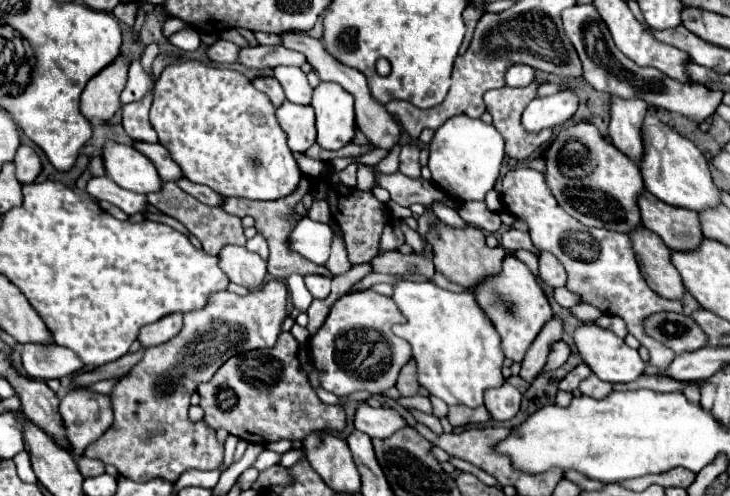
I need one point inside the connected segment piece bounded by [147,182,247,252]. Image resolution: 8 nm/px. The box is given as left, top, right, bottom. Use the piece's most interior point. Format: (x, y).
(213, 227)

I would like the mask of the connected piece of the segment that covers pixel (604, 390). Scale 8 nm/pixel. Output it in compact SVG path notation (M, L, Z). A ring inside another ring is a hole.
M591 374L589 378L585 378L581 384L579 384L579 390L583 392L583 394L587 394L587 396L591 396L591 398L605 398L605 396L609 396L611 392L613 392L613 384L609 384L609 382L603 382L603 380L599 380L595 374Z

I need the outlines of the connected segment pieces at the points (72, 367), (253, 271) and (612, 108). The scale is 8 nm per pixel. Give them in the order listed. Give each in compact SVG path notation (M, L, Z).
M55 342L49 344L25 344L23 346L23 368L35 380L51 380L71 376L85 364L75 352Z
M227 246L219 254L219 266L231 282L245 286L247 290L259 288L267 276L267 262L249 252L245 246Z
M611 96L609 102L609 138L611 142L625 152L633 162L641 158L643 142L641 142L641 122L647 114L647 102L641 98L619 98Z

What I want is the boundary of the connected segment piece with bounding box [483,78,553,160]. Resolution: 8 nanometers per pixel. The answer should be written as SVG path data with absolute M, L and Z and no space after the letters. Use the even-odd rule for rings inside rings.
M535 78L529 86L525 88L509 88L509 86L503 86L503 88L497 88L497 90L489 90L485 94L485 106L487 106L487 112L493 116L493 126L501 132L501 136L505 138L505 154L509 158L515 158L515 160L523 160L527 158L533 150L543 146L547 140L551 140L553 136L552 129L544 129L539 134L529 134L523 130L521 126L521 114L529 102L537 95L537 89L543 84L543 80Z

